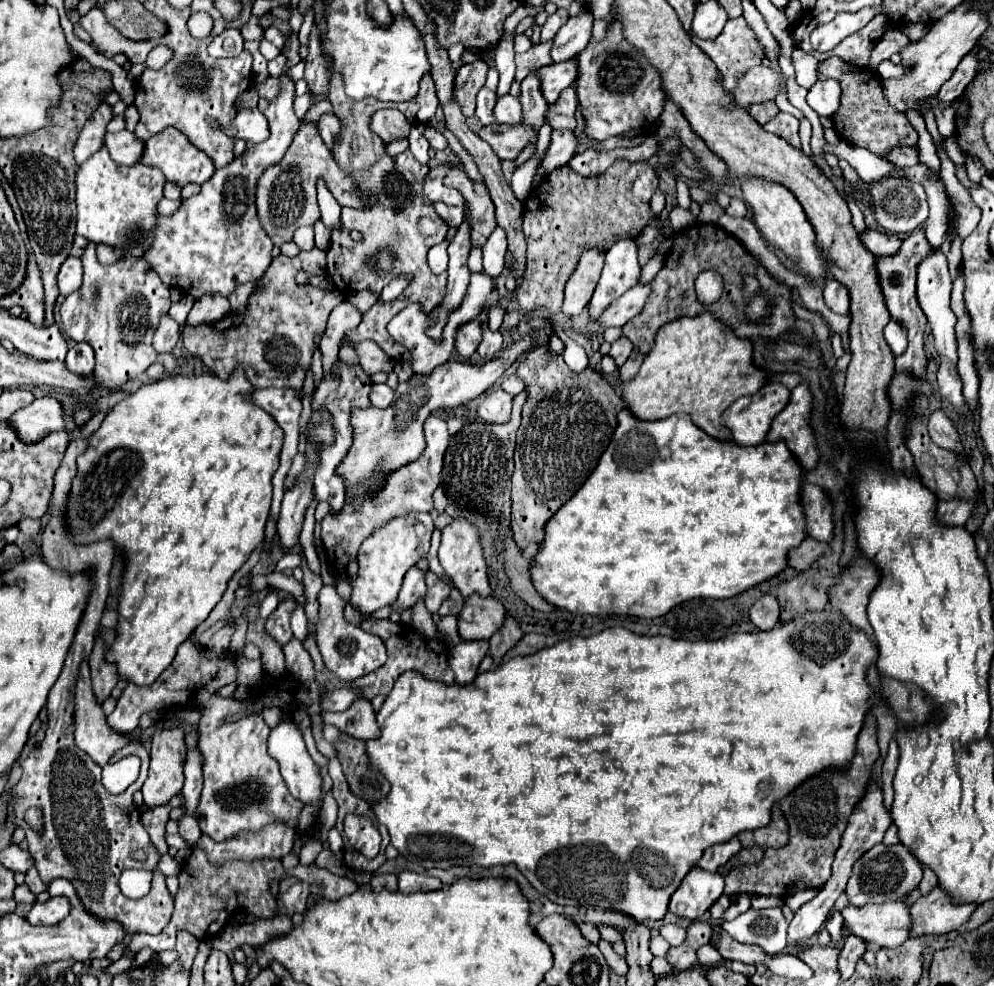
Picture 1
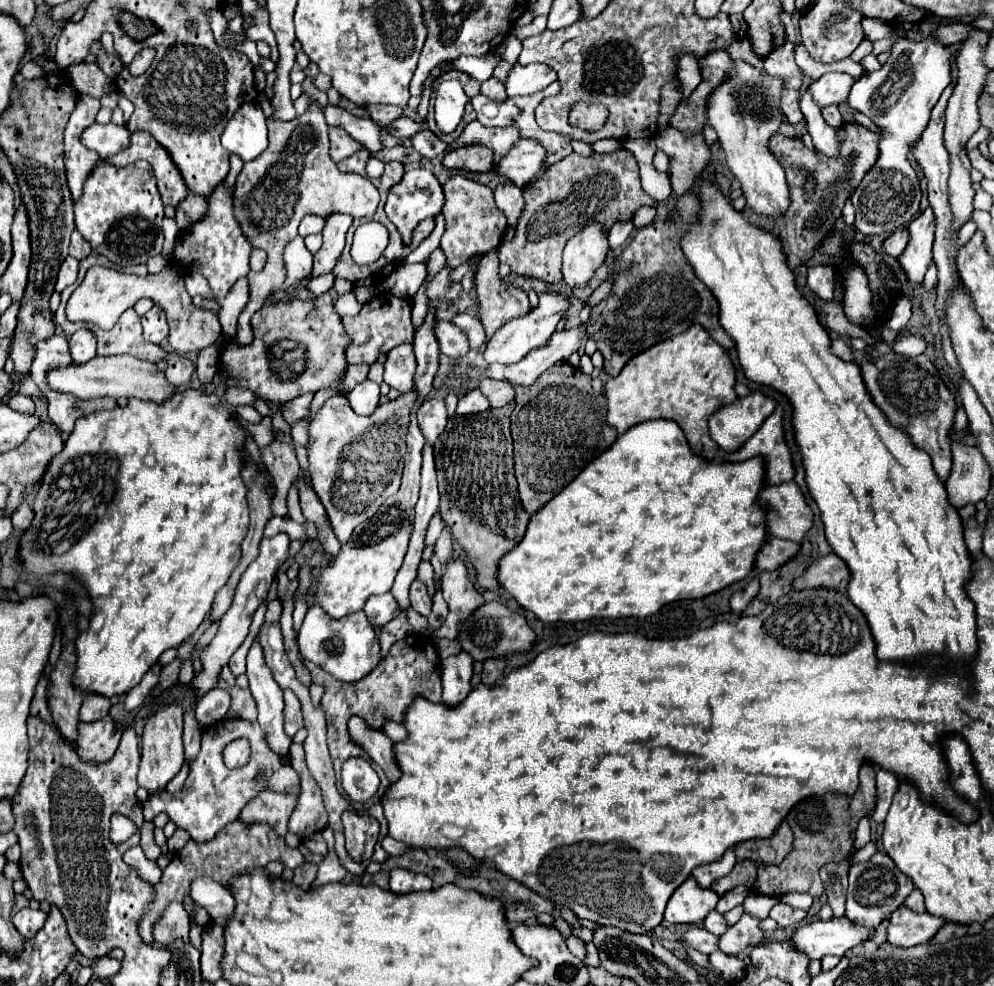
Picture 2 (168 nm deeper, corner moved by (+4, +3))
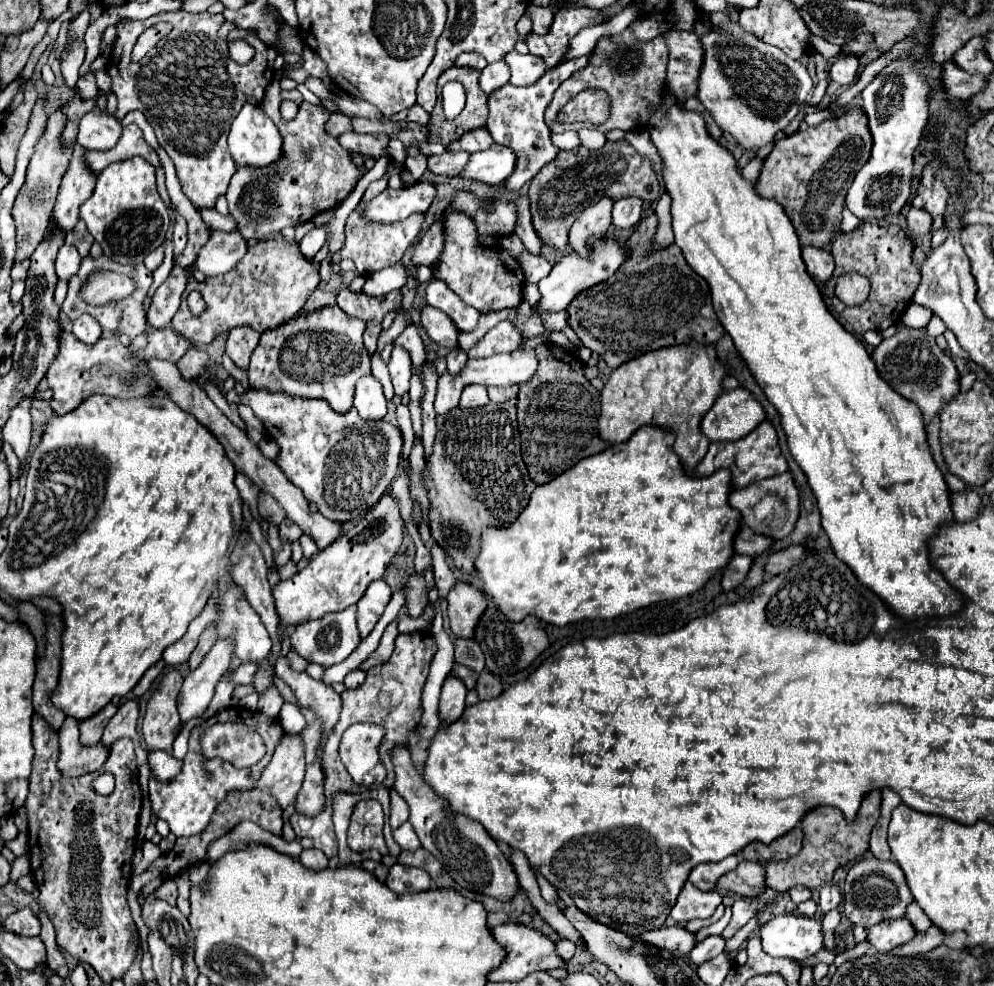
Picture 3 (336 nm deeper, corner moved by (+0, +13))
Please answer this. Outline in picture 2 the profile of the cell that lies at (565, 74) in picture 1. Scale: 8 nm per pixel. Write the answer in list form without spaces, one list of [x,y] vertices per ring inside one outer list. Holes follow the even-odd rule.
[[[515,64],[505,80],[507,96],[529,96],[555,82],[555,72],[545,64]]]

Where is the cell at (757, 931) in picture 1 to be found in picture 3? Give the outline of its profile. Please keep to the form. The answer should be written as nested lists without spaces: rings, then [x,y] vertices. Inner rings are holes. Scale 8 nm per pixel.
[[[707,936],[705,940],[701,940],[689,954],[693,964],[703,964],[715,956],[719,956],[725,950],[725,938],[723,936]]]

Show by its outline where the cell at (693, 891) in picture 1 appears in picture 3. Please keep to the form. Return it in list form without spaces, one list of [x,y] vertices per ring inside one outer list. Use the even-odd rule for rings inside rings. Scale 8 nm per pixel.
[[[687,882],[687,886],[683,886],[679,894],[677,904],[671,910],[671,918],[679,924],[685,924],[693,918],[709,918],[719,904],[721,904],[719,890],[701,892],[699,888],[691,886],[691,882]]]

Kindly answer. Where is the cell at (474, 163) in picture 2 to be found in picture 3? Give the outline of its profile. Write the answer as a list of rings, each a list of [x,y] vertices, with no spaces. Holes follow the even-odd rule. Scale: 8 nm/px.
[[[459,150],[459,152],[445,152],[441,156],[429,156],[429,170],[433,170],[435,174],[445,174],[445,176],[457,176],[461,174],[463,166],[467,166],[469,160],[469,152]]]

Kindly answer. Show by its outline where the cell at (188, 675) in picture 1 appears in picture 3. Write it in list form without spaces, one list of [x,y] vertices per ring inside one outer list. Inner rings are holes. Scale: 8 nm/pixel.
[[[67,718],[59,730],[59,770],[65,776],[81,776],[97,772],[109,758],[109,748],[97,742],[95,746],[83,746],[79,738],[79,722]]]

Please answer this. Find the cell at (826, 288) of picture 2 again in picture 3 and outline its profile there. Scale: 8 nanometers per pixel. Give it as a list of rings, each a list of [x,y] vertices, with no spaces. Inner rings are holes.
[[[805,246],[803,248],[803,262],[807,266],[807,272],[811,274],[811,278],[819,280],[819,282],[829,282],[835,262],[831,258],[831,254],[823,248],[813,248],[813,246]]]

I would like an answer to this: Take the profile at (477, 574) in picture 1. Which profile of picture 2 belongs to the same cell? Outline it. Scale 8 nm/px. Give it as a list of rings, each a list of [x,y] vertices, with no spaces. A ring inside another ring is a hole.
[[[451,560],[447,564],[441,590],[443,590],[443,598],[445,598],[447,606],[449,606],[449,614],[447,614],[443,626],[439,630],[435,630],[435,638],[453,640],[455,636],[459,636],[459,630],[461,630],[459,624],[471,612],[475,612],[479,606],[483,606],[485,600],[471,584],[471,580],[467,576],[467,568],[461,560]]]

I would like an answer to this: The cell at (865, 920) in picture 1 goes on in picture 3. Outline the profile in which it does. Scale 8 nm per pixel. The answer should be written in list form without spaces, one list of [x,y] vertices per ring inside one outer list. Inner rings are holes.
[[[783,914],[771,918],[759,932],[763,950],[771,956],[787,956],[795,960],[807,960],[825,950],[825,932],[821,920],[809,916]]]

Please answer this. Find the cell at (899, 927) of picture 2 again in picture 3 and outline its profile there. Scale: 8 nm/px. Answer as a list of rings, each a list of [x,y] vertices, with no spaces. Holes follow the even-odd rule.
[[[895,918],[895,920],[883,920],[869,928],[869,942],[879,950],[893,950],[899,944],[909,942],[915,936],[915,926],[911,926],[909,918]]]

